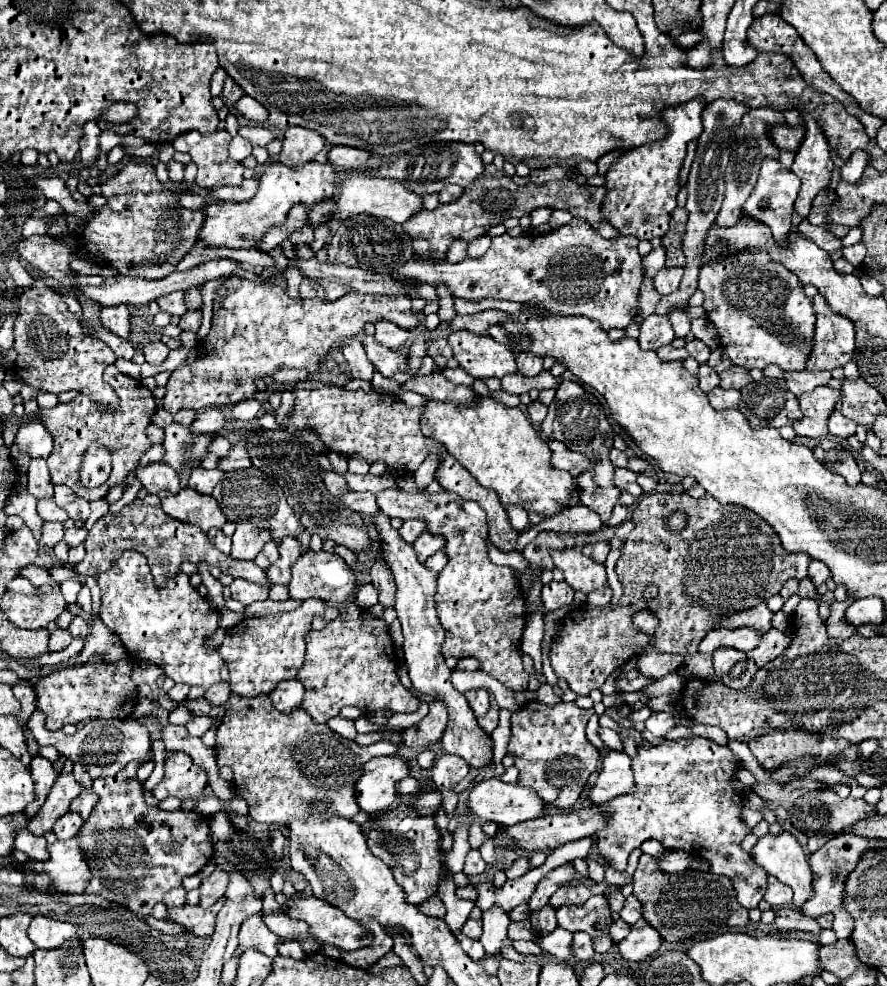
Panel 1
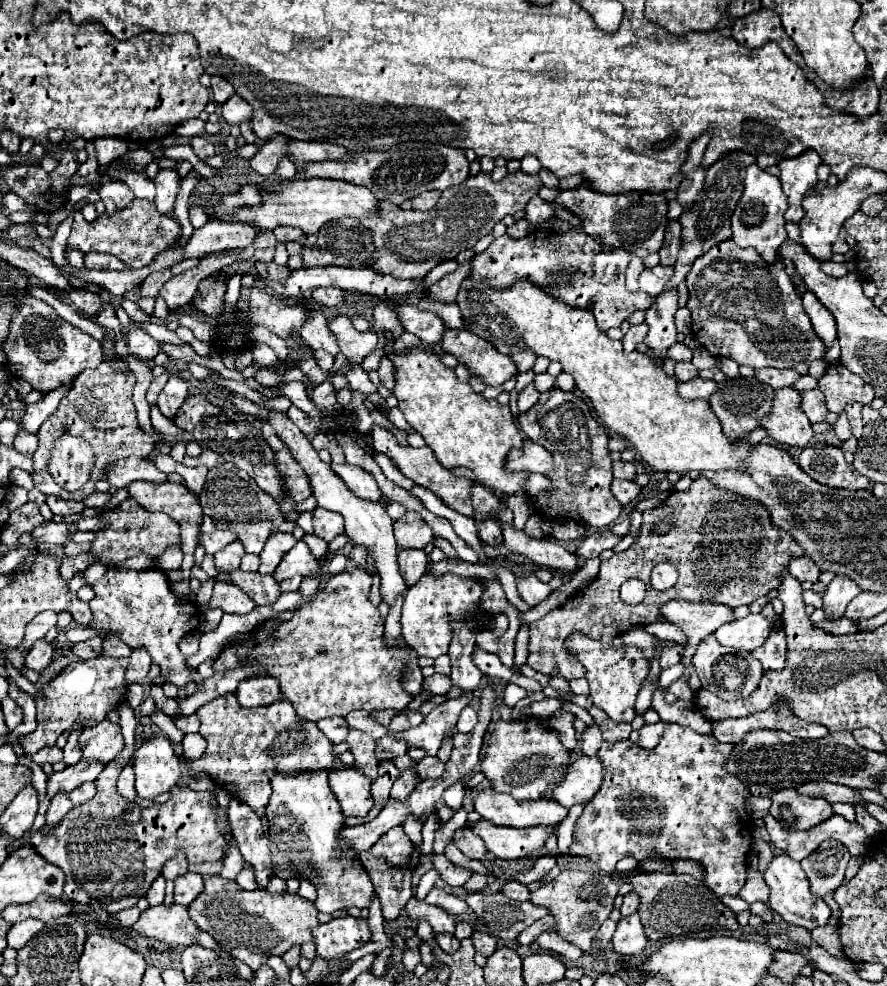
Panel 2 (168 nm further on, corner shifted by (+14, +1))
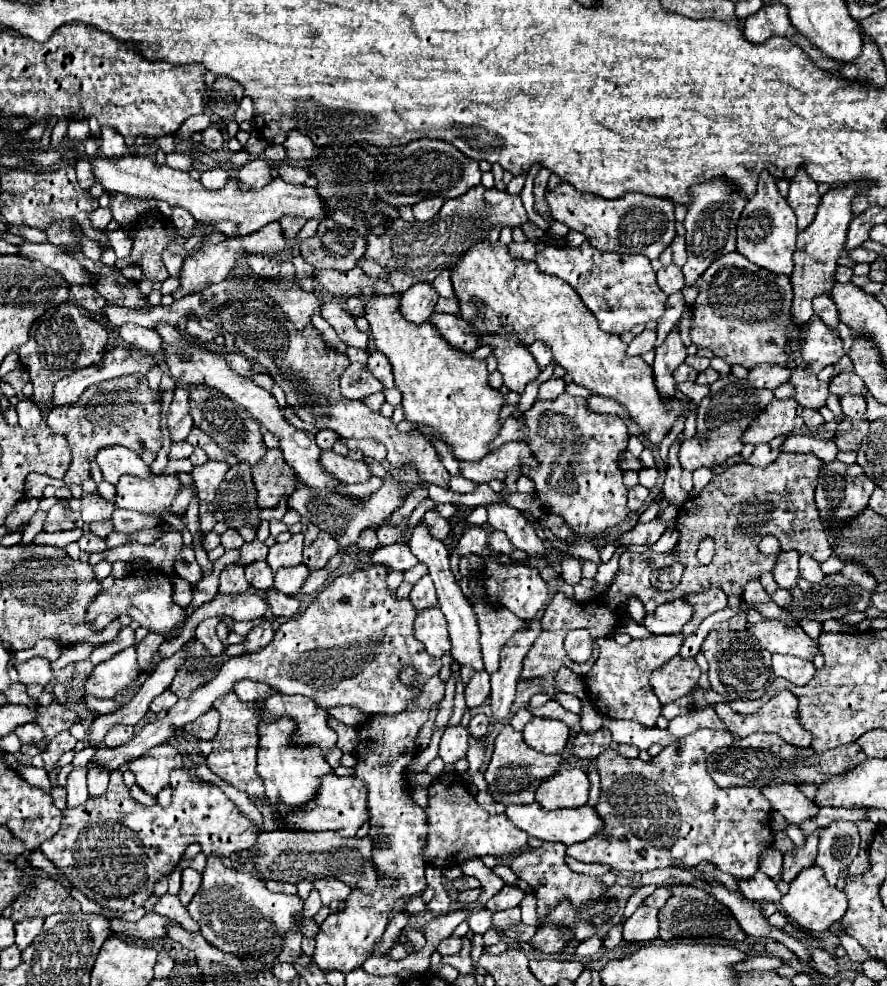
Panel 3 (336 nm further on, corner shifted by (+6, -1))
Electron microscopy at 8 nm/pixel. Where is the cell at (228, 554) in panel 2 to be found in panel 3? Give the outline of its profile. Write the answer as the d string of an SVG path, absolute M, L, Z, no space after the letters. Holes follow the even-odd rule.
M228 564L220 572L220 592L224 594L242 594L248 590L248 580L244 578L244 566Z

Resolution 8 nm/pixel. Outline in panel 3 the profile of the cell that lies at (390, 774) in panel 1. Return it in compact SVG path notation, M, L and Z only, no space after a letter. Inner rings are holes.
M328 774L322 778L320 792L316 794L316 798L308 806L298 808L298 810L290 810L286 806L280 806L278 814L284 820L284 824L292 830L306 830L306 832L334 830L340 836L348 838L348 836L356 836L356 830L364 822L368 822L368 796L364 790L364 782L360 782L360 778Z

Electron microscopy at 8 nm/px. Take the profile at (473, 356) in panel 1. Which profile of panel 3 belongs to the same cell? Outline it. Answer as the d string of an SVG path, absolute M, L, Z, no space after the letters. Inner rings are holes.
M482 336L480 346L490 346L492 356L498 362L498 372L504 378L504 386L514 392L524 392L524 386L540 374L540 368L526 346L516 338Z

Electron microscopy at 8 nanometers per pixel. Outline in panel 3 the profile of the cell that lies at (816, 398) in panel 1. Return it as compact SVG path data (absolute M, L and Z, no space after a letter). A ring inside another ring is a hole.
M774 398L764 412L752 422L752 426L744 432L746 444L762 444L770 442L772 438L778 436L788 436L798 430L806 430L802 418L796 414L798 402L794 398Z

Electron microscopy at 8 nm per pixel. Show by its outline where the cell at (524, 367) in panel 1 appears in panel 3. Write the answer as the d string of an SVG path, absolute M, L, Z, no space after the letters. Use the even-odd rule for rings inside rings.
M534 342L532 346L528 346L528 350L532 352L532 356L534 356L534 360L538 362L540 368L546 368L552 362L552 354L550 354L548 346L544 346L542 342Z

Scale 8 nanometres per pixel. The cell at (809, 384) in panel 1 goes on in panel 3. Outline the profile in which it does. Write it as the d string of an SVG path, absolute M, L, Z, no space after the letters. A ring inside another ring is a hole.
M756 366L750 370L748 374L748 382L754 388L768 388L768 390L776 390L780 384L786 384L792 376L792 370L788 370L786 366Z

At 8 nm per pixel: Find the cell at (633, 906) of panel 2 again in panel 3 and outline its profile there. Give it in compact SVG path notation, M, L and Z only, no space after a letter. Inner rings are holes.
M660 886L660 888L656 888L642 904L646 904L646 906L654 906L654 908L662 908L664 906L664 902L668 900L668 896L670 896L670 890L666 888L666 886Z

